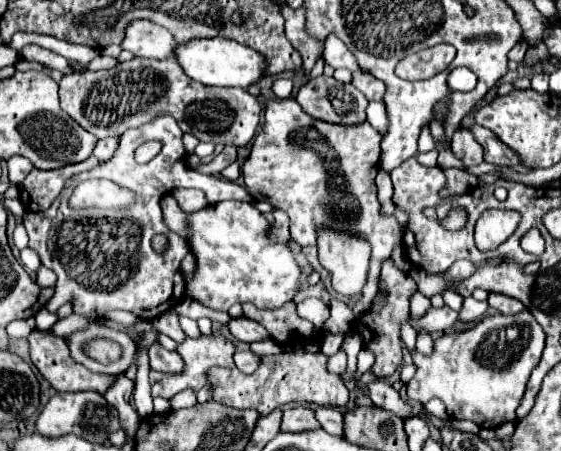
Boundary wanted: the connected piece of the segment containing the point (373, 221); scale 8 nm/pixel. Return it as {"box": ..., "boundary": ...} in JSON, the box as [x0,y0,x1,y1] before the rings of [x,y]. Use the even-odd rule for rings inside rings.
{"box":[243,99,403,291],"boundary":[[[269,99],[265,101],[265,125],[253,141],[251,155],[243,163],[243,181],[249,195],[255,201],[269,201],[275,209],[283,209],[291,219],[291,239],[299,245],[315,245],[315,227],[331,227],[339,231],[359,233],[363,235],[373,251],[371,251],[371,285],[367,291],[377,289],[379,267],[381,261],[391,255],[391,251],[403,239],[403,227],[395,217],[379,215],[377,201],[377,163],[381,155],[381,133],[371,127],[369,121],[357,125],[341,125],[341,123],[323,123],[311,119],[295,99]],[[347,141],[357,141],[357,145],[345,145]]]}

